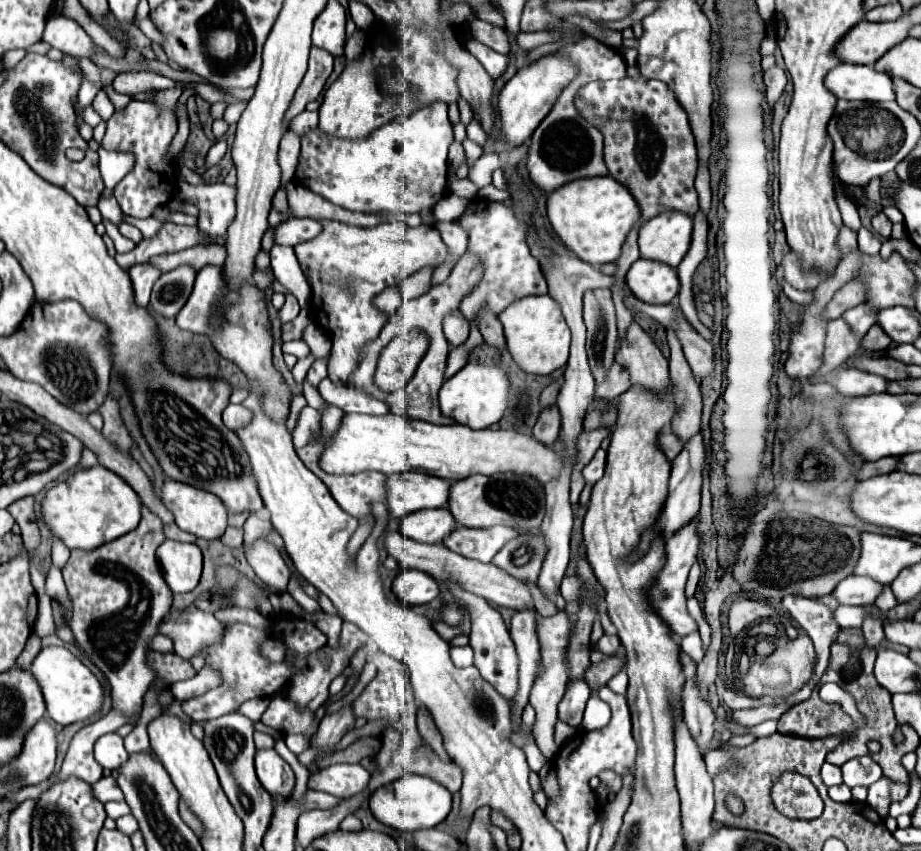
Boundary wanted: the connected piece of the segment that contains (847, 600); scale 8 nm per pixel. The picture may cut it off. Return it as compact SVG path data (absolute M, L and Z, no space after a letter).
M849 575L835 587L831 595L837 599L839 605L867 605L875 601L881 589L881 583L871 583L871 579Z

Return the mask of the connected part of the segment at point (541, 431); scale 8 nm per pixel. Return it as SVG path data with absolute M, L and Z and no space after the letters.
M549 407L543 409L535 427L533 427L533 439L537 439L539 443L553 447L555 439L559 437L559 429L561 429L561 419L559 419L559 411L557 407Z

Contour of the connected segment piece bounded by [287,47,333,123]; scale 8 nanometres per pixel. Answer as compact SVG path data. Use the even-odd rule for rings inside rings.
M311 47L311 55L309 55L309 69L295 93L291 111L287 111L287 123L299 115L305 105L313 99L317 99L317 95L323 91L325 81L329 79L333 71L333 55L329 51L323 51L319 47Z

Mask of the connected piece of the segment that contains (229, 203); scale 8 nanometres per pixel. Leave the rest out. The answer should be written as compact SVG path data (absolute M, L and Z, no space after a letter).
M179 181L177 197L189 199L199 207L199 233L207 237L205 245L211 245L213 239L227 235L227 227L235 217L235 187L225 183L195 187L187 181Z

